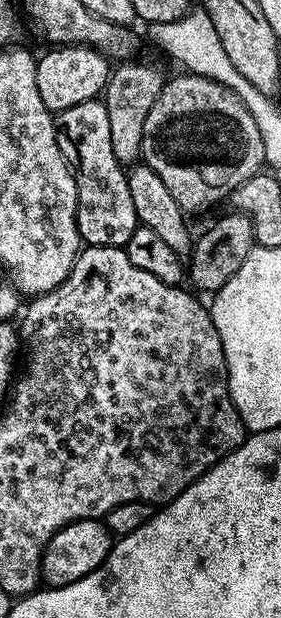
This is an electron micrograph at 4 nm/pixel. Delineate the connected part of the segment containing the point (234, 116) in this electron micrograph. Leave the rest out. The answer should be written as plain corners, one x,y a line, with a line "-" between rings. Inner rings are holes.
180,73
170,78
162,87
155,105
151,105
151,113
147,113
147,122
143,125
143,145
141,159
148,167
159,173
163,185
179,201
181,210
186,213
205,211
216,205
220,199
228,200
243,181
258,174
265,163
263,137
259,133
259,125
255,125
255,117
247,113
247,105
231,93
223,85
201,75

